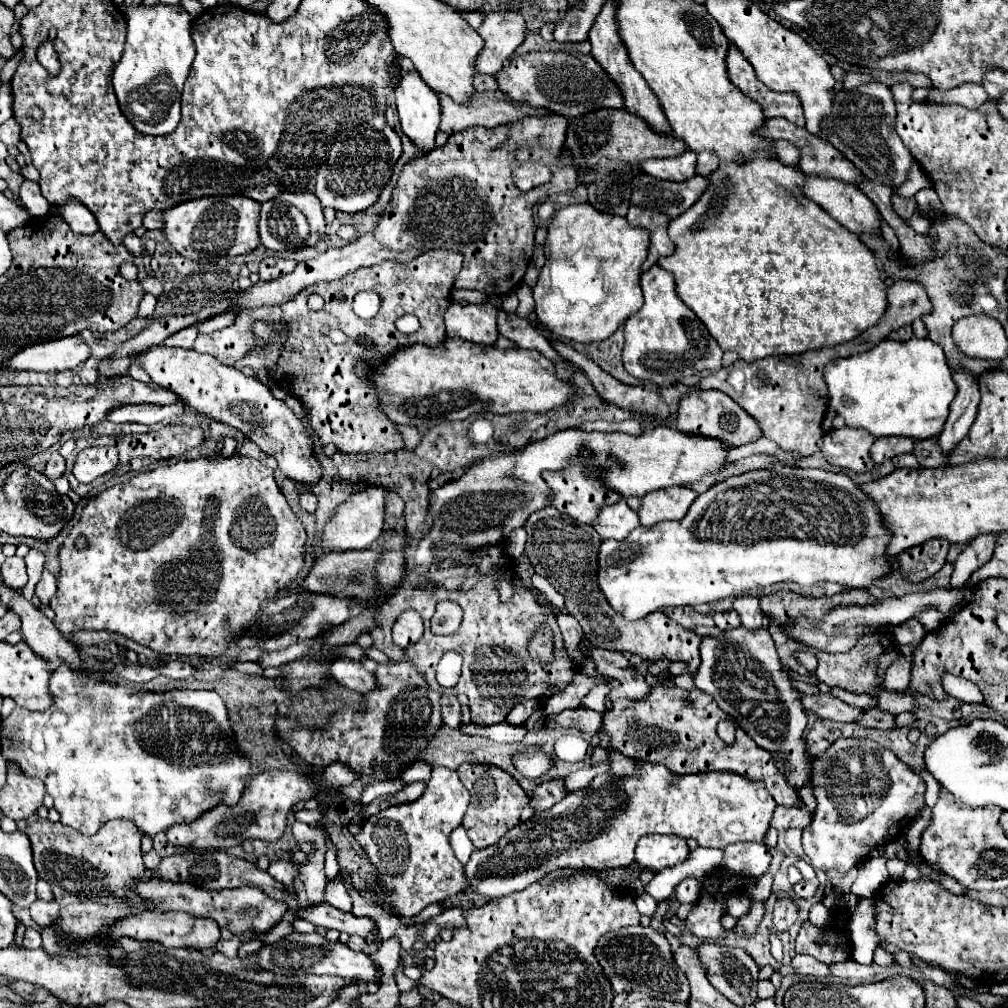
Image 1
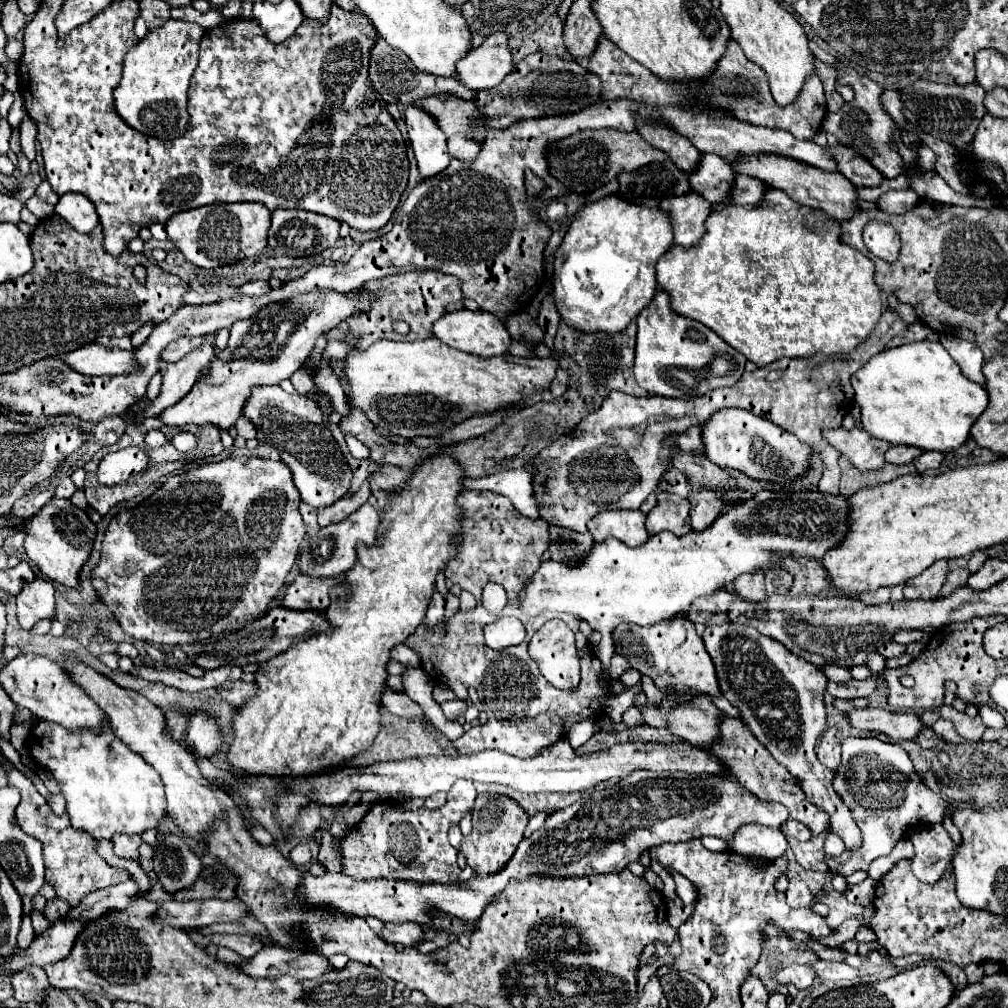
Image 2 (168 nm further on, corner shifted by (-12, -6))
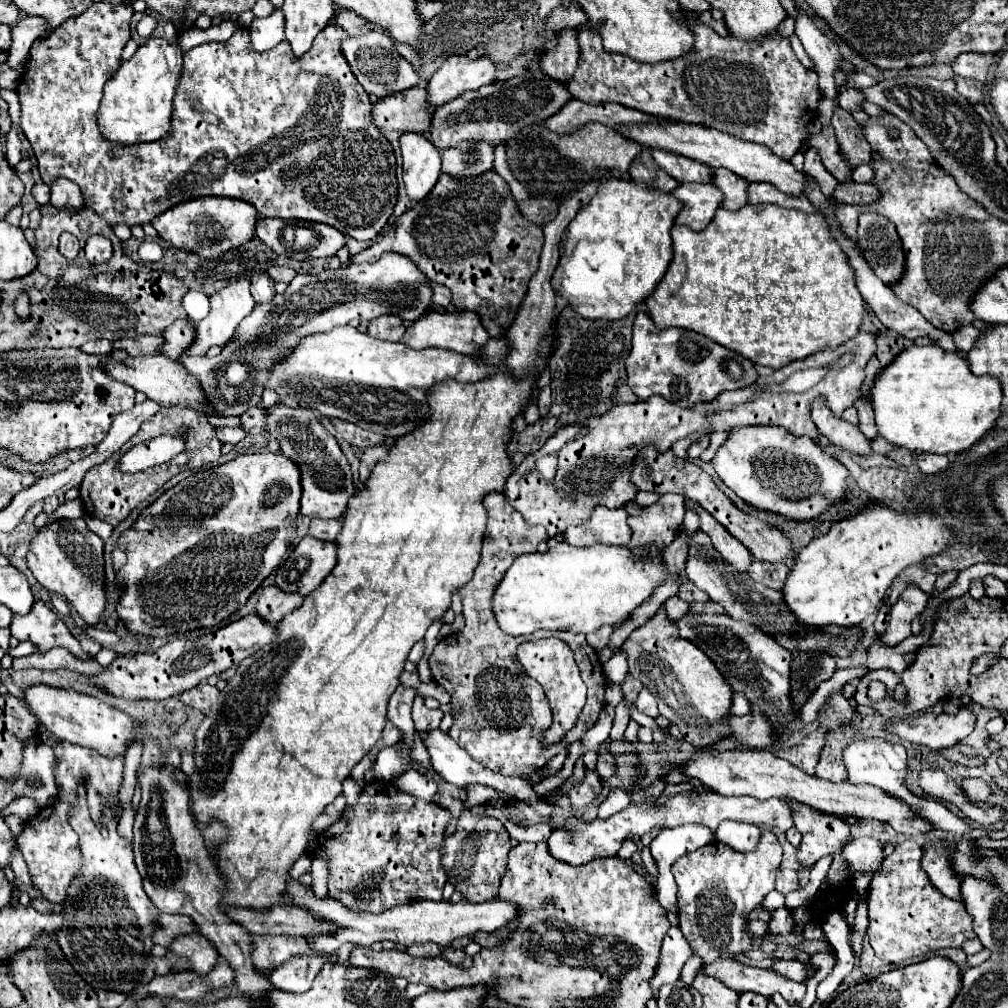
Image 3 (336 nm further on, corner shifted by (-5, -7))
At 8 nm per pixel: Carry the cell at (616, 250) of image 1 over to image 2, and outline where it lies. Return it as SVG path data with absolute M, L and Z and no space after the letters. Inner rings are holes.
M609 194L597 202L583 206L567 228L567 234L557 249L554 259L553 300L561 320L579 332L605 332L615 334L627 328L637 314L649 306L657 292L655 264L671 248L673 230L669 218L657 208L641 208L623 202L619 196Z

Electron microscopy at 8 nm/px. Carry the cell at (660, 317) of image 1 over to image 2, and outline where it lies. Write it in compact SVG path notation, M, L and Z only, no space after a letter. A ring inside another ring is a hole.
M657 290L653 302L637 316L637 354L635 354L635 380L641 388L647 392L655 392L657 396L671 396L671 398L695 398L695 370L705 368L707 374L705 378L699 380L697 384L697 396L715 390L715 388L725 388L733 386L745 370L747 358L741 356L735 348L731 348L723 338L719 338L713 330L705 328L701 322L679 316L671 308L671 296L665 290Z

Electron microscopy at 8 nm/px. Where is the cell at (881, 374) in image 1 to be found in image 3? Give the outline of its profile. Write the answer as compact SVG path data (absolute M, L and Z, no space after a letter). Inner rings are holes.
M912 345L910 349L902 351L890 367L886 367L880 373L880 377L872 387L870 401L876 413L876 425L880 437L912 453L926 451L936 455L948 455L948 453L968 451L990 431L990 427L994 427L1000 415L1002 389L998 379L994 379L992 375L974 377L968 367L968 361L958 353L942 351L938 345L926 345L926 347Z

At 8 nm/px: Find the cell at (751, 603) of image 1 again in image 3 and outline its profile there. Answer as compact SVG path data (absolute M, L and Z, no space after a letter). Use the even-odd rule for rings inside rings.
M686 499L686 509L694 511L700 517L700 529L712 539L712 543L720 551L722 559L728 565L732 565L734 571L748 571L748 567L752 563L750 551L738 539L734 539L706 509L698 507L698 503L694 503L694 499Z

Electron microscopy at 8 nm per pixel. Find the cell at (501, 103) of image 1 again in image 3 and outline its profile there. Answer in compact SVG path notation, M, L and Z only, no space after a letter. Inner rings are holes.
M410 87L410 91L378 99L372 105L372 123L380 131L422 133L430 127L432 111L426 107L426 89Z

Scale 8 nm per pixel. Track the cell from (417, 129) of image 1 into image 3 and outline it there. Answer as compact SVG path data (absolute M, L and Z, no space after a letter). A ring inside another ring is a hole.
M418 133L402 135L402 173L412 203L424 199L440 177L440 151Z

